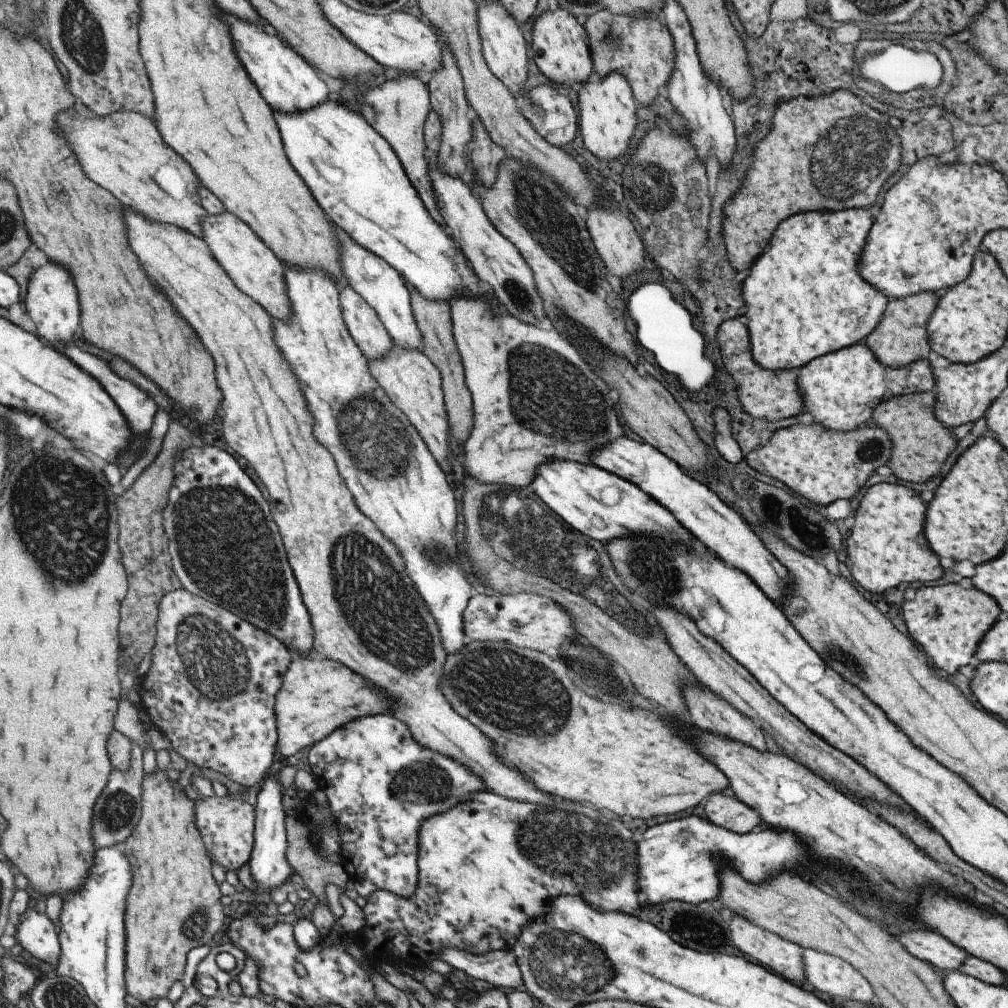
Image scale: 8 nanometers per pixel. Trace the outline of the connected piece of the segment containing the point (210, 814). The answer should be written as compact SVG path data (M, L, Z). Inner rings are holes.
M206 797L196 801L196 821L210 855L225 871L238 870L250 862L256 844L256 807L247 801L236 801L225 797Z

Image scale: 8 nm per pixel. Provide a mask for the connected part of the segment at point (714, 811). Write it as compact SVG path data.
M721 792L711 793L703 804L705 818L717 826L727 830L743 834L759 826L760 814L744 802L722 794Z

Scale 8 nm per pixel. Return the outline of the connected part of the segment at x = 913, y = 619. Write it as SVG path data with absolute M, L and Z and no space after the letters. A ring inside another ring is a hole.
M957 583L919 587L908 593L902 608L909 636L923 648L935 668L951 675L957 668L973 661L979 641L997 621L995 618L1001 611L993 597L975 587L961 588Z

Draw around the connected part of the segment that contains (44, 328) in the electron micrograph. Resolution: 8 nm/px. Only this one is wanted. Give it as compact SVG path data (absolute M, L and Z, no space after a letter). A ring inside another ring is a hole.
M46 262L31 275L28 295L22 303L36 325L38 336L59 350L61 344L69 342L81 326L81 302L75 280L67 268L57 262Z

